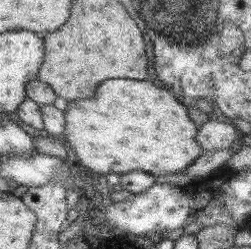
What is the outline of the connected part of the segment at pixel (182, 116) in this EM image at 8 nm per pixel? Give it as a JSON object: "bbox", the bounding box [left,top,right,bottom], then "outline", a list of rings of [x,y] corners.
{"bbox":[61,79,202,177],"outline":[[[107,79],[95,91],[93,99],[77,99],[67,103],[64,109],[65,127],[61,135],[67,147],[71,147],[78,164],[92,174],[125,174],[133,169],[145,171],[153,177],[178,174],[191,166],[202,152],[195,140],[198,127],[187,117],[185,107],[167,91],[155,87],[149,81],[133,79]]]}

